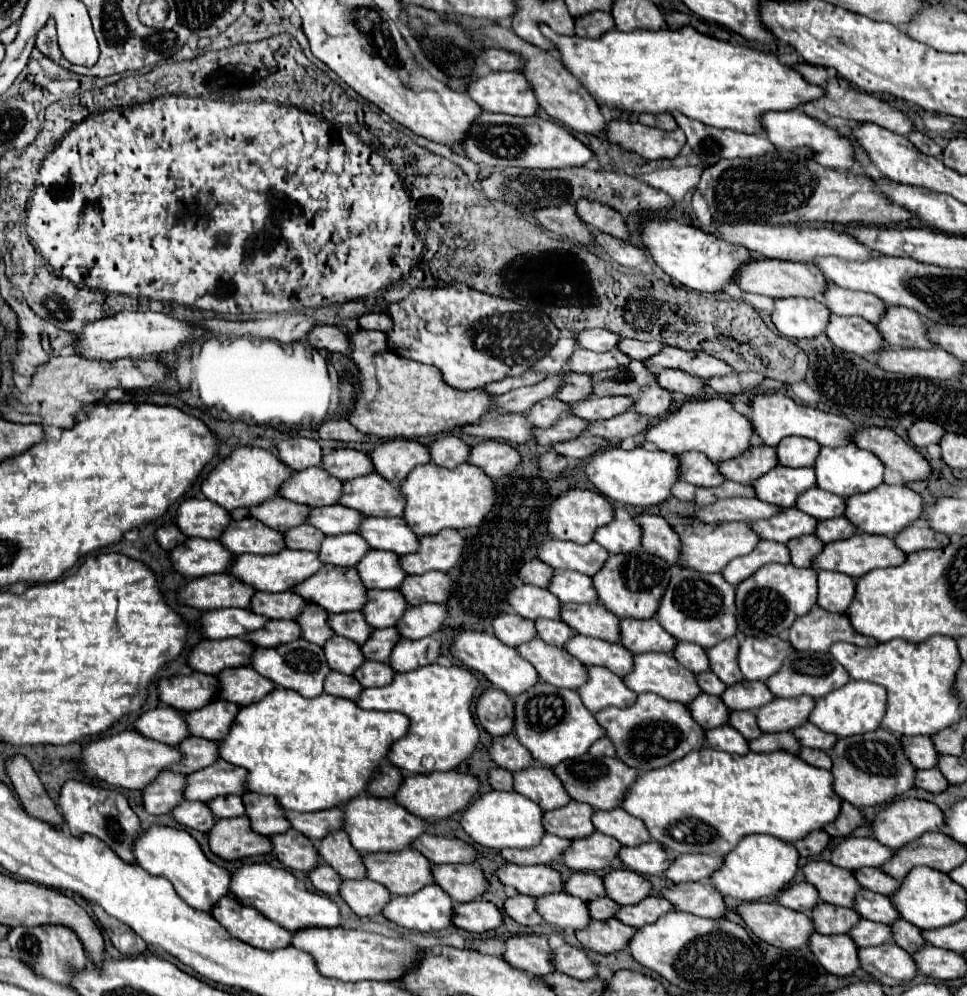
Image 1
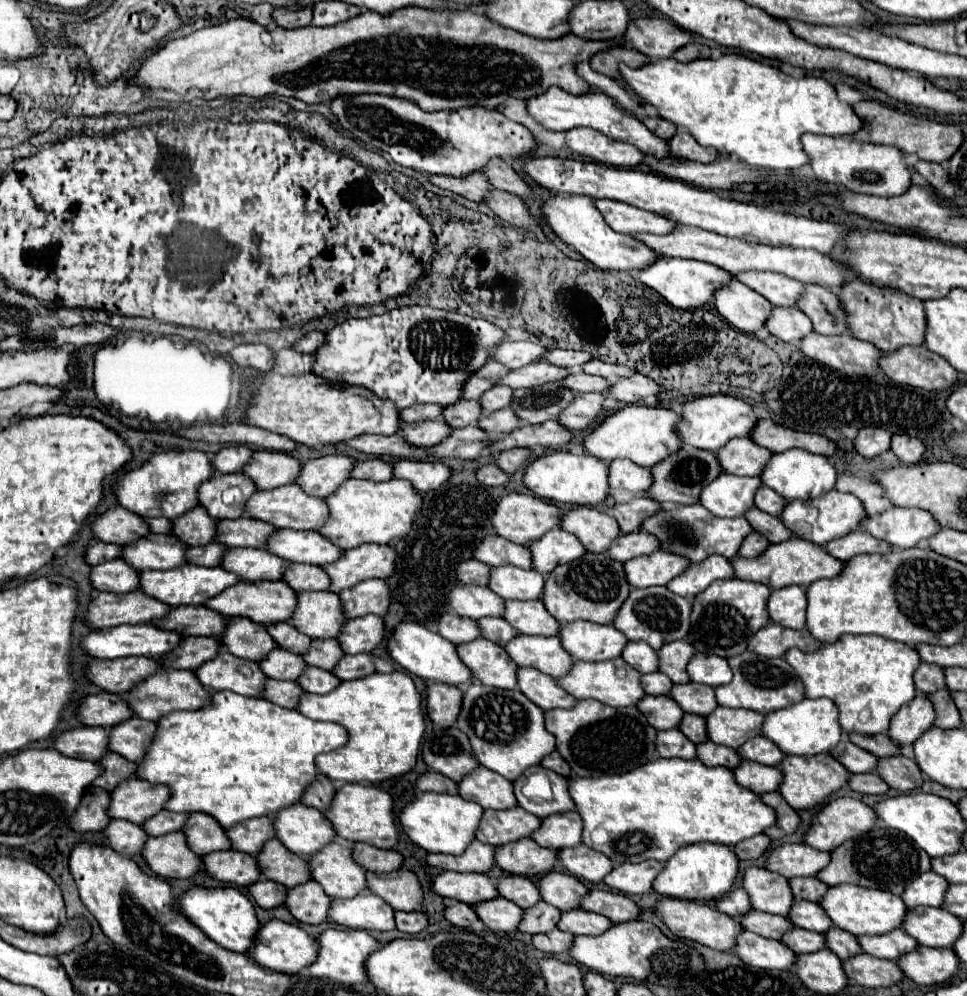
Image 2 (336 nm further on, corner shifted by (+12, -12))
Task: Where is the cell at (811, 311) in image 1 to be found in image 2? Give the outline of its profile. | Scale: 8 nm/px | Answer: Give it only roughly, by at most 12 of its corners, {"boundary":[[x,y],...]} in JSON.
{"boundary":[[742,282],[714,294],[714,306],[740,332],[764,330],[772,304]]}

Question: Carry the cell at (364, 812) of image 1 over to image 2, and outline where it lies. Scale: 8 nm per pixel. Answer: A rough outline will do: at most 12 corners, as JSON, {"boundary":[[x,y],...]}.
{"boundary":[[292,804],[274,818],[278,840],[298,856],[336,838],[316,808]]}

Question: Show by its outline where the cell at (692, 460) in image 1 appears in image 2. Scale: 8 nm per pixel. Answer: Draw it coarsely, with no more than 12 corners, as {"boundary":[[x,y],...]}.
{"boundary":[[632,460],[610,462],[610,486],[646,496],[652,472]]}

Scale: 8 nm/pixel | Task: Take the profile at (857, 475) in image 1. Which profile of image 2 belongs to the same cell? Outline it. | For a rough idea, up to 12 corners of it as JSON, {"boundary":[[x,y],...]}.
{"boundary":[[808,450],[774,454],[760,476],[786,500],[836,486],[836,468]]}

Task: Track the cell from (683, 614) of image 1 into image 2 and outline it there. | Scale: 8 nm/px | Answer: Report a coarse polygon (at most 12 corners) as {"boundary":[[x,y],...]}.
{"boundary":[[632,588],[614,626],[654,650],[684,640],[692,600]]}

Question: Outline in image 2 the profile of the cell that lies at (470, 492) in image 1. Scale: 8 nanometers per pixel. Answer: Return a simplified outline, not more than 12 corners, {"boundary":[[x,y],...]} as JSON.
{"boundary":[[346,480],[318,530],[340,548],[408,536],[406,480]]}

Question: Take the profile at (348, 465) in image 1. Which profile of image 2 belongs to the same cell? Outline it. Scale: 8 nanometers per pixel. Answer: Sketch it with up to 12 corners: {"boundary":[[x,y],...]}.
{"boundary":[[258,450],[244,466],[260,490],[294,484],[302,462]]}

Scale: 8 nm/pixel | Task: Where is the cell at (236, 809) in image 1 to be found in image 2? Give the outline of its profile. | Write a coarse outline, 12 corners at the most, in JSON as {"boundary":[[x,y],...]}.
{"boundary":[[162,810],[142,826],[150,836],[178,832],[188,814]]}

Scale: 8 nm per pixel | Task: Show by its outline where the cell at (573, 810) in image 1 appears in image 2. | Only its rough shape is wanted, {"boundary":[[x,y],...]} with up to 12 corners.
{"boundary":[[524,808],[486,810],[476,838],[502,846],[532,836],[542,820]]}

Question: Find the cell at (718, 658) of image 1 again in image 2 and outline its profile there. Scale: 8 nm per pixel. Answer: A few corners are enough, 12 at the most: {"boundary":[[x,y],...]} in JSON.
{"boundary":[[688,640],[658,650],[660,672],[674,684],[692,682],[686,672],[694,648]]}

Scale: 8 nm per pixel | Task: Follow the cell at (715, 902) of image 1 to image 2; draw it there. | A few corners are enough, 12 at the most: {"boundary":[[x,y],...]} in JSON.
{"boundary":[[590,890],[582,910],[614,924],[636,920],[640,906],[624,894]]}

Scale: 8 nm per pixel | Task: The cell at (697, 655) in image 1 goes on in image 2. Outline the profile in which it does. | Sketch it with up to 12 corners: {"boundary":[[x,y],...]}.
{"boundary":[[644,642],[626,644],[622,658],[640,674],[658,672],[658,652]]}

